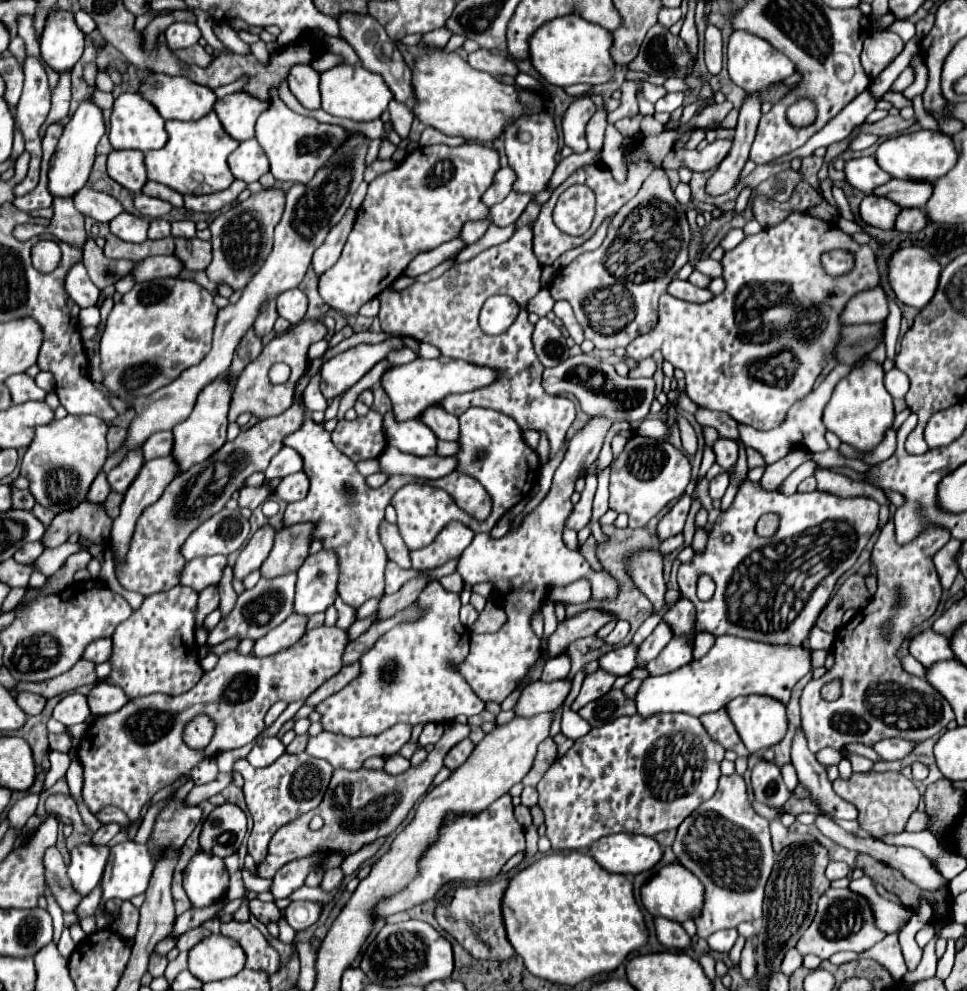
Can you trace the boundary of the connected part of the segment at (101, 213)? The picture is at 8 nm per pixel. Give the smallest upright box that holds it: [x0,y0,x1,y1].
[74,187,124,223]

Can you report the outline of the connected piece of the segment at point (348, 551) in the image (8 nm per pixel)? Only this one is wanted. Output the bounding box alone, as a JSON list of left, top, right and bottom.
[284,419,414,607]

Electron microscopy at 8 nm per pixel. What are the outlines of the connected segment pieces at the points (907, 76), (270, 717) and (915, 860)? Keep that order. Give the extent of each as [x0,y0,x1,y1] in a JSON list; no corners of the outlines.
[[890,65,914,92],[266,701,288,727],[816,813,942,891]]

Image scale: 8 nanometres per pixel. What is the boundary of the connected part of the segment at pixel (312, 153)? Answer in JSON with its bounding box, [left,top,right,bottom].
[256,99,346,183]

